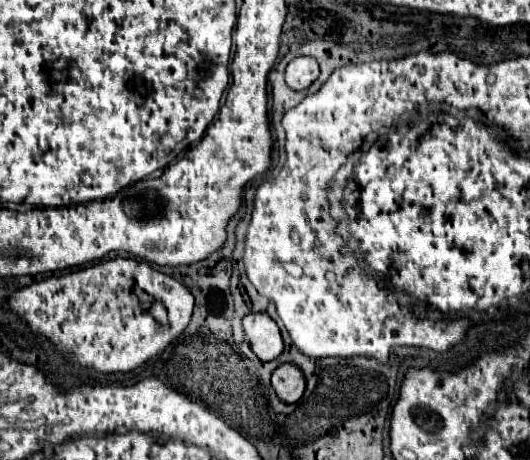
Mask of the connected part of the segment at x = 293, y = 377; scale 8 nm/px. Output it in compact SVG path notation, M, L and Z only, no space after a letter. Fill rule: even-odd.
M280 364L272 374L272 386L282 402L294 404L306 390L306 378L296 364Z

